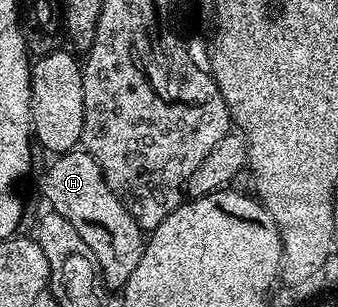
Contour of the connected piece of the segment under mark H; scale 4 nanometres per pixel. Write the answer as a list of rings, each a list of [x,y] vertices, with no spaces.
[[[70,151],[60,154],[45,170],[43,178],[48,208],[63,215],[63,219],[79,231],[83,243],[91,247],[91,255],[95,255],[95,263],[99,263],[106,290],[124,290],[127,279],[131,279],[135,267],[139,267],[139,259],[143,259],[147,237],[127,207],[123,207],[111,187],[107,187],[99,163],[95,163],[90,153]]]

